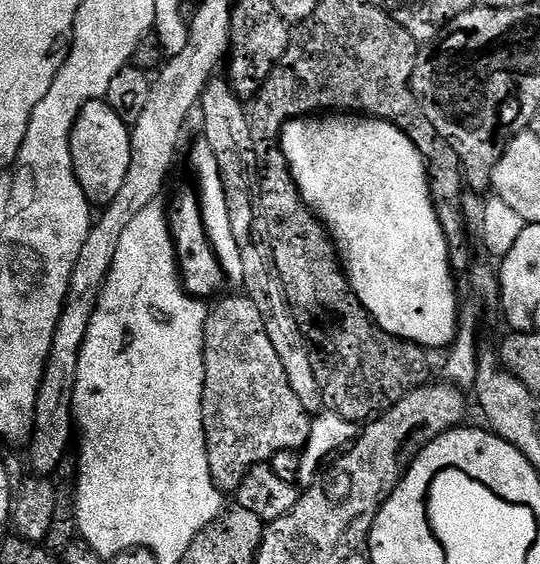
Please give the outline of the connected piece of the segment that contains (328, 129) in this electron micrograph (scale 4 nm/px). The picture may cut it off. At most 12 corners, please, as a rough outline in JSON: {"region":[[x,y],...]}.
{"region":[[388,120],[279,129],[382,330],[457,336],[428,166]]}

